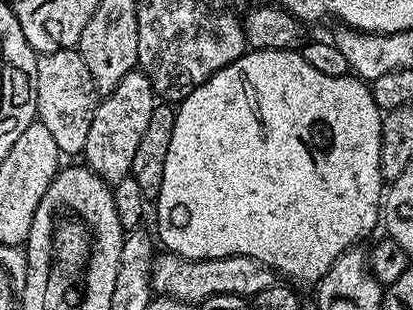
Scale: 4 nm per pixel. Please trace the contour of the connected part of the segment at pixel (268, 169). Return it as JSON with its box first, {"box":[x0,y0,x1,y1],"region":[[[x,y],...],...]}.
{"box":[155,49,383,283],"region":[[[255,49],[246,51],[239,59],[235,59],[229,65],[222,67],[220,71],[214,73],[212,77],[208,77],[202,85],[191,90],[186,97],[181,98],[175,109],[177,118],[175,119],[175,131],[171,131],[171,148],[167,150],[167,163],[163,167],[163,187],[159,187],[159,195],[155,199],[157,205],[157,229],[156,236],[166,245],[170,254],[185,257],[188,261],[214,261],[220,257],[250,257],[251,259],[259,259],[263,263],[267,263],[272,269],[284,271],[301,279],[309,279],[312,283],[320,281],[321,277],[327,275],[328,269],[344,252],[353,246],[356,246],[361,240],[360,237],[372,227],[377,217],[379,219],[379,206],[383,201],[383,183],[380,176],[380,161],[378,159],[379,147],[381,146],[381,113],[373,102],[373,95],[370,86],[364,80],[358,79],[353,75],[343,77],[332,77],[325,75],[321,71],[317,71],[315,67],[311,67],[306,59],[302,57],[300,52],[293,49]]]}

